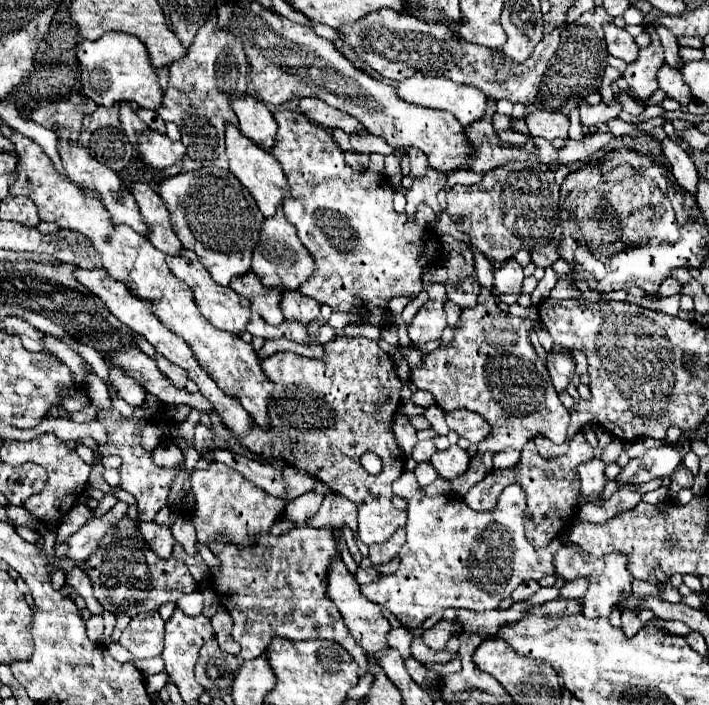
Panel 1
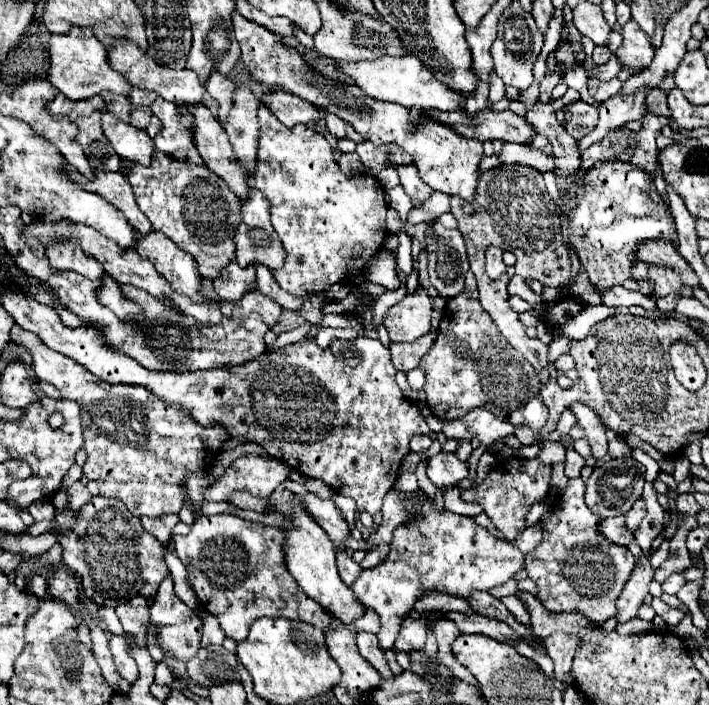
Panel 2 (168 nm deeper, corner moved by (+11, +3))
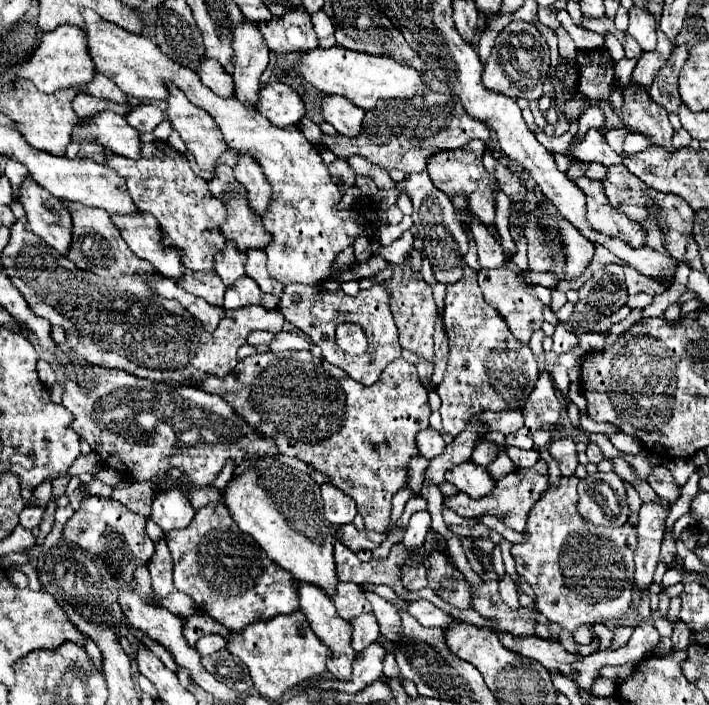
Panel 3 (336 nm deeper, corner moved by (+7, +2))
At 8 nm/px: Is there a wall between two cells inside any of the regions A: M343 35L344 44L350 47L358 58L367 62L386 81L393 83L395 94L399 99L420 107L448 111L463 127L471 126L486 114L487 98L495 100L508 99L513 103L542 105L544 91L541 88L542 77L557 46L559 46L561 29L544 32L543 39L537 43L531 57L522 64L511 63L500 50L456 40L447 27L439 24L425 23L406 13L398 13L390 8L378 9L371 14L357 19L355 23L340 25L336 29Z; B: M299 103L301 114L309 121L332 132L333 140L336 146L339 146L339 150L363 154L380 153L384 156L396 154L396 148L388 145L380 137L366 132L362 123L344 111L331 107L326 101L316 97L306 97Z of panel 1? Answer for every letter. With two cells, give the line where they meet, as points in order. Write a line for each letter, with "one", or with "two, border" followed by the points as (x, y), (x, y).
A: two, border (393, 83), (415, 73), (442, 75), (455, 82), (475, 86), (487, 97)
B: two, border (331, 131), (338, 127), (348, 132), (365, 132)

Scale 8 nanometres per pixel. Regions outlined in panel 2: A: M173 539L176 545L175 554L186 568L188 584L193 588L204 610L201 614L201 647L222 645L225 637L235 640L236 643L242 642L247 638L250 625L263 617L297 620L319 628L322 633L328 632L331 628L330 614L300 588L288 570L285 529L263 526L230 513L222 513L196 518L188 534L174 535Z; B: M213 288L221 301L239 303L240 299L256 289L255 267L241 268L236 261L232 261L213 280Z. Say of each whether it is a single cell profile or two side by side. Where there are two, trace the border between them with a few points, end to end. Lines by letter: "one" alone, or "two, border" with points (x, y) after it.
A: two, border (204, 612), (206, 611), (215, 617), (225, 636)
B: one

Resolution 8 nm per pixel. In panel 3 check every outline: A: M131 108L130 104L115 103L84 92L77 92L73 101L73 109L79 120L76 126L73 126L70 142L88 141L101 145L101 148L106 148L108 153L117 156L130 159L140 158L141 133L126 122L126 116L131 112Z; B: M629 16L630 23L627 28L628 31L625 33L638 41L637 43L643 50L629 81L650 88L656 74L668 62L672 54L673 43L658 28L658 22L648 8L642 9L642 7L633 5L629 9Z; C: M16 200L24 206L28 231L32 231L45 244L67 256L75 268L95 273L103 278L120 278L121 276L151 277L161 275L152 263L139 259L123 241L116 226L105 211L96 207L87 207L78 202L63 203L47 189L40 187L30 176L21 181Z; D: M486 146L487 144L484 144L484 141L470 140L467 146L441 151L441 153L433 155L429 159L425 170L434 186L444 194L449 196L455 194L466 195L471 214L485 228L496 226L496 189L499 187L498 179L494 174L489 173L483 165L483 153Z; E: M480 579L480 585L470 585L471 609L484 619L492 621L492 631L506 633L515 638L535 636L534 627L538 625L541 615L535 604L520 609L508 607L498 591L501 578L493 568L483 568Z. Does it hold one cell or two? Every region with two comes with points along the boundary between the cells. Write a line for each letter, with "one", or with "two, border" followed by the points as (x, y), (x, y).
A: two, border (125, 116), (108, 109), (91, 116), (79, 118)
B: two, border (657, 26), (655, 28), (655, 46), (652, 49), (643, 50)
C: two, border (66, 203), (65, 205), (71, 218), (71, 240), (67, 248), (67, 255)
D: one
E: one

